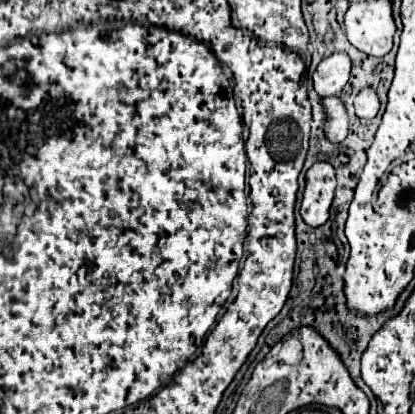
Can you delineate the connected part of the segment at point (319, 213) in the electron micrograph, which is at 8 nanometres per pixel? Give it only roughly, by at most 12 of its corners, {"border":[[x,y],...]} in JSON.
{"border":[[329,161],[307,171],[301,217],[329,219],[337,175]]}

